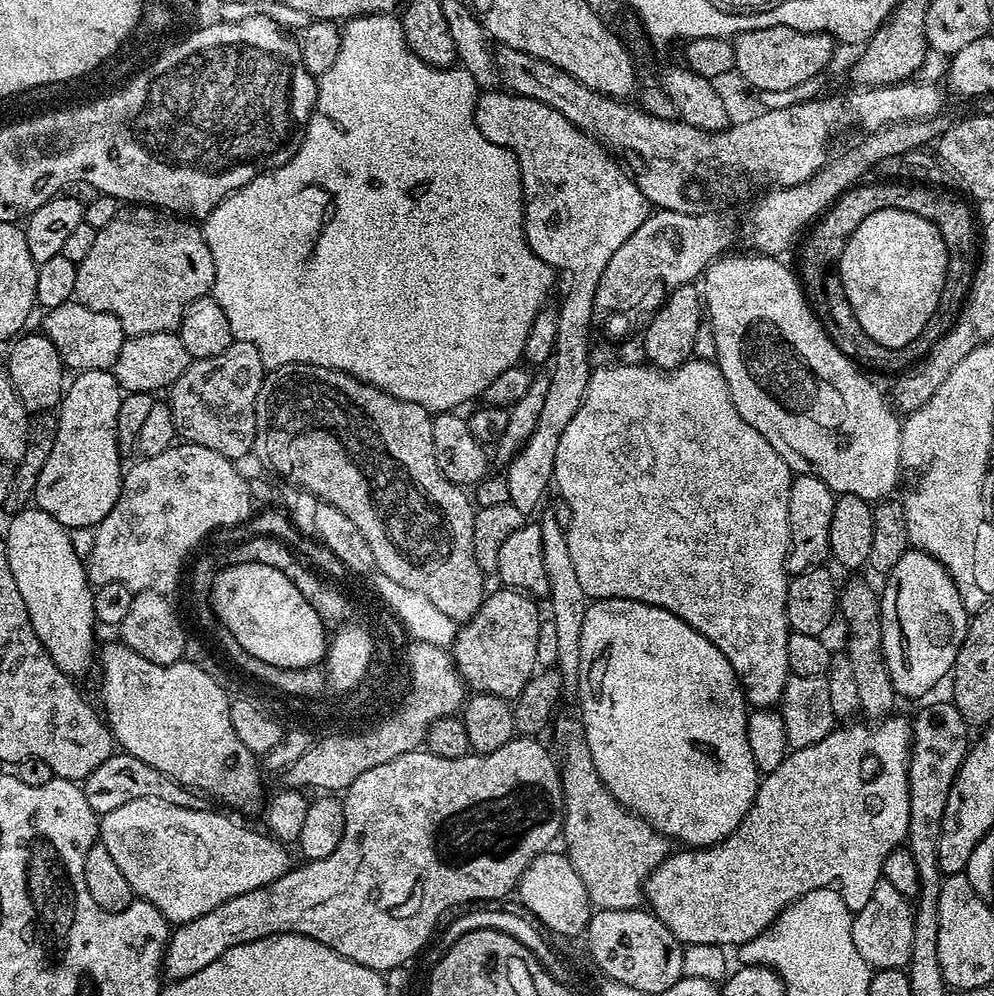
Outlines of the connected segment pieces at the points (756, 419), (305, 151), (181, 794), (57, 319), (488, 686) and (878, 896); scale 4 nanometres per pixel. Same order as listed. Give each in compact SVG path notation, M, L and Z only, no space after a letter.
M729 254L721 255L719 258L712 261L711 264L708 265L706 271L702 276L702 304L706 309L707 319L710 321L712 325L712 329L714 330L714 342L716 343L716 358L715 363L719 364L720 369L722 370L722 374L726 378L726 382L730 386L730 398L734 402L734 410L738 410L738 414L742 414L742 418L746 418L746 422L750 422L750 426L754 426L754 430L758 430L758 434L762 434L762 438L766 438L766 442L770 442L770 446L774 446L774 450L783 458L786 462L786 466L791 468L793 473L802 475L802 476L817 476L822 482L826 482L826 486L830 489L833 494L843 494L849 492L850 494L854 494L858 498L862 498L863 500L867 500L869 502L879 502L885 498L891 497L893 495L892 492L902 480L902 469L900 466L900 426L902 423L901 417L897 415L894 411L893 405L891 403L888 404L884 401L884 396L879 392L878 389L872 385L872 380L858 367L855 360L851 360L846 354L842 354L842 350L838 350L838 346L834 343L833 340L828 337L828 331L824 329L824 325L822 323L821 317L819 315L816 316L812 313L812 308L808 305L808 300L804 297L804 292L800 289L801 281L798 279L796 281L796 276L791 272L790 269L787 268L786 265L780 264L781 262L777 257L774 256L766 256L763 254L751 254L752 256L728 256Z
M395 15L386 16L354 16L343 25L340 33L340 49L334 58L334 66L326 70L324 75L319 77L316 86L316 109L312 111L312 116L302 132L302 139L294 158L286 162L281 168L274 168L270 172L263 172L258 178L254 178L246 186L242 186L240 191L231 192L217 208L214 208L208 216L203 217L202 231L206 246L210 246L210 258L214 258L214 282L212 283L211 296L222 306L226 314L226 319L230 322L233 340L250 342L250 346L258 346L258 354L262 354L262 362L265 369L281 368L287 364L313 364L323 368L333 368L339 372L345 372L351 376L356 376L360 380L365 380L368 384L373 384L376 388L381 388L386 394L394 398L402 398L406 402L418 402L418 406L428 409L435 414L438 412L451 412L459 409L459 404L464 404L467 400L479 397L502 374L502 370L513 367L524 355L524 343L532 329L532 323L540 315L542 309L549 303L548 291L552 288L552 276L554 270L542 258L538 258L530 250L530 246L524 237L524 191L520 181L520 167L516 161L514 153L508 149L490 142L478 130L476 125L476 102L478 99L478 85L475 78L462 66L449 66L446 68L436 68L432 64L422 62L412 49L408 47L408 37L403 23L396 21Z
M123 750L113 751L112 756L106 758L102 766L98 766L98 770L91 772L82 781L82 787L86 794L86 802L90 802L90 810L94 810L100 818L135 799L154 799L183 808L198 808L202 804L201 797L192 789L174 782L174 778L166 778L162 770L154 770L154 766L142 762L142 758L134 758Z
M69 302L62 306L49 308L43 315L43 335L48 336L50 342L54 342L58 354L64 359L64 363L69 369L111 369L115 365L118 354L124 345L126 334L122 330L122 322L118 322L118 318L114 318L114 314L90 310L78 302Z
M503 586L497 589L497 592L489 591L478 611L457 627L450 655L461 680L473 693L488 692L512 702L537 671L542 613L533 597Z
M883 878L874 886L874 894L870 894L870 902L862 906L860 912L852 918L852 933L854 946L858 946L858 954L862 954L869 968L879 969L907 969L911 962L911 946L914 939L913 905L909 897L898 894L890 882Z

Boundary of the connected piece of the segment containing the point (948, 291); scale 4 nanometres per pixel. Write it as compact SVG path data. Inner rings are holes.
M880 180L879 183L888 188L898 186L894 188L894 194L896 194L896 205L892 207L894 210L906 210L934 222L938 226L938 234L942 234L942 242L946 242L948 276L944 280L944 289L940 295L944 299L944 304L938 302L934 314L930 314L930 322L926 322L926 326L920 331L924 336L924 348L930 351L932 347L928 344L928 340L938 342L938 338L942 338L952 329L948 320L955 324L960 319L960 309L964 307L965 299L972 286L974 261L978 256L978 224L976 228L976 220L972 217L971 206L973 205L963 195L944 186L899 180Z

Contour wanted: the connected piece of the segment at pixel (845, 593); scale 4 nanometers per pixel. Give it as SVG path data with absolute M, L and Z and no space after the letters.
M856 580L853 584L843 585L838 596L838 612L848 623L848 650L846 657L854 668L855 684L858 685L860 712L868 715L867 719L879 722L893 715L892 708L898 703L898 697L890 682L890 674L884 661L882 646L882 626L880 625L880 598L877 589L872 589L864 580Z

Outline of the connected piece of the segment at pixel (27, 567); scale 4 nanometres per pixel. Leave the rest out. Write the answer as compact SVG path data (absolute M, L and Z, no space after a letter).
M29 506L22 511L15 513L11 517L12 520L8 524L8 537L3 537L3 544L8 551L10 558L10 571L14 573L14 582L18 582L18 590L22 593L22 602L26 602L26 610L30 614L30 622L34 626L34 634L38 634L38 638L42 642L42 646L47 650L50 658L70 677L79 677L79 672L84 672L88 668L88 663L93 663L94 648L92 652L92 643L96 640L96 628L98 629L98 621L94 614L94 602L92 601L93 585L88 583L88 569L85 561L76 553L72 545L72 537L69 529L63 528L60 523L50 514L46 514L43 510L35 506Z

